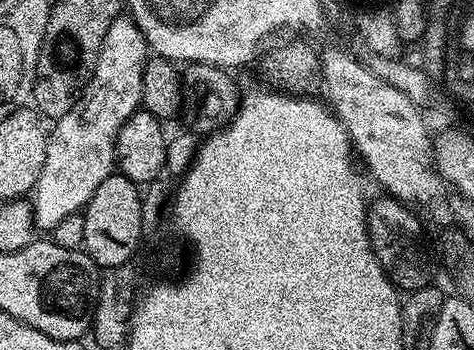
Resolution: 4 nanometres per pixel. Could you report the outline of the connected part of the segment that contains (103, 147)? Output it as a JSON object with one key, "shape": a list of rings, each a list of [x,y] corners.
{"shape":[[[119,16],[112,20],[112,28],[108,28],[108,36],[104,36],[104,44],[100,44],[94,71],[90,73],[90,79],[86,81],[86,88],[78,98],[78,103],[49,127],[44,168],[40,168],[40,176],[32,191],[35,227],[39,226],[46,232],[52,232],[68,216],[85,211],[87,204],[92,200],[92,192],[96,192],[96,188],[100,188],[100,184],[104,184],[104,180],[108,180],[108,176],[115,173],[116,136],[120,128],[124,128],[126,121],[142,106],[147,57],[146,38],[133,18]]]}

